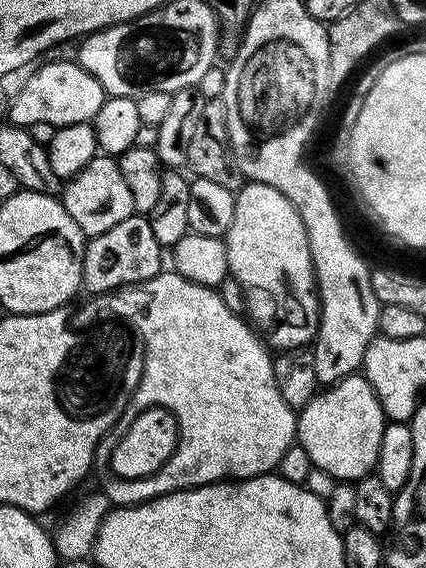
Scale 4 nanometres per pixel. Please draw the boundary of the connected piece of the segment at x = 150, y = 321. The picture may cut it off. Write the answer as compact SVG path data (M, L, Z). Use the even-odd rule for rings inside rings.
M160 273L155 276L153 279L147 280L146 283L142 284L141 291L144 291L143 300L139 303L139 312L135 315L135 327L139 330L139 335L143 338L144 347L141 348L141 354L143 356L143 375L139 378L139 383L134 387L134 391L131 395L130 400L130 410L135 413L147 413L152 409L159 409L155 407L164 407L167 411L172 411L175 414L175 419L179 422L179 427L177 426L177 442L175 445L175 452L169 457L169 461L165 461L165 465L163 467L159 467L152 475L145 476L144 479L121 479L118 477L112 478L110 481L111 484L108 487L105 487L105 494L108 499L111 500L112 504L118 505L120 507L132 507L134 503L147 503L151 499L156 499L157 497L161 497L162 495L168 495L169 493L173 493L174 491L185 491L188 487L202 487L209 483L217 483L220 481L242 481L245 479L254 479L256 475L266 475L268 473L274 472L276 468L278 468L279 462L281 461L281 457L285 457L285 453L288 449L293 446L297 439L297 415L296 412L288 405L285 401L285 397L281 397L281 389L277 389L277 381L275 380L275 364L273 362L273 355L270 350L265 346L264 340L260 338L258 334L250 326L247 327L242 322L244 321L240 316L237 316L231 312L229 309L229 305L225 305L225 301L219 296L218 290L212 289L210 287L202 287L201 285L197 285L193 281L189 281L185 277L181 277L177 273L170 273L171 275L167 275L168 273Z

